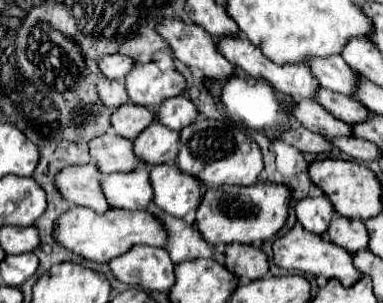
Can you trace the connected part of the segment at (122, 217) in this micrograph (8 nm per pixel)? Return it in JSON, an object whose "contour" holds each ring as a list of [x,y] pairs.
{"contour":[[[72,207],[62,213],[54,225],[54,239],[60,241],[68,251],[96,263],[108,263],[114,257],[124,255],[134,245],[156,245],[166,243],[166,233],[160,223],[146,211],[126,211],[108,209],[106,213],[96,213],[88,207]]]}

